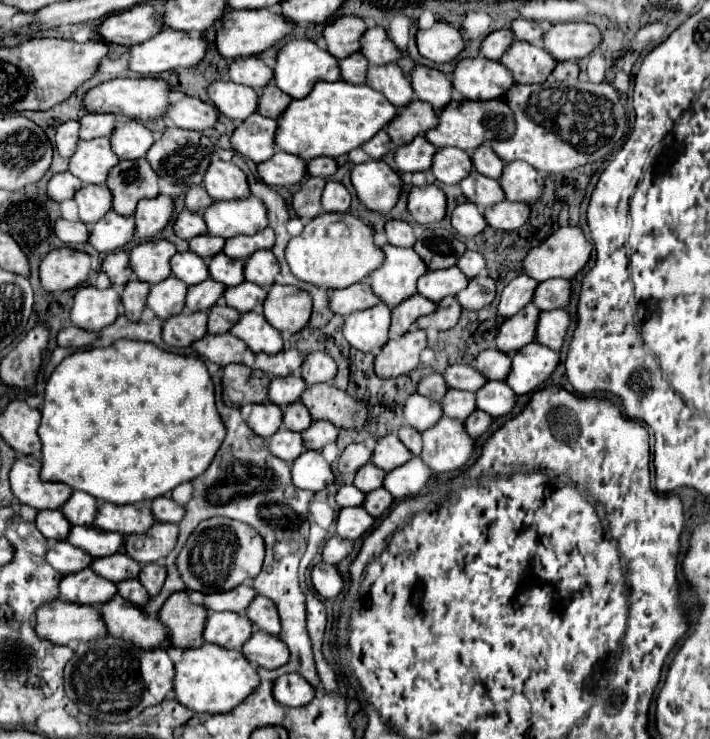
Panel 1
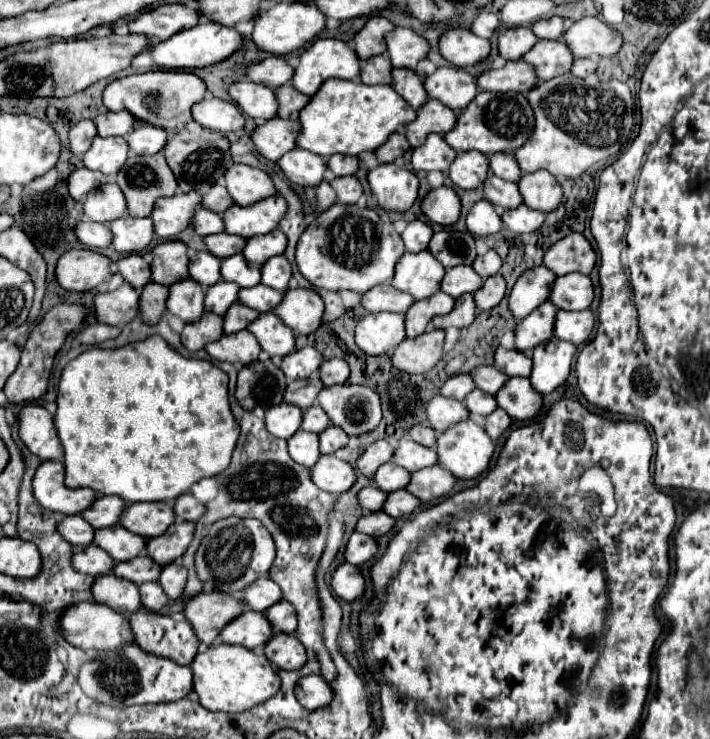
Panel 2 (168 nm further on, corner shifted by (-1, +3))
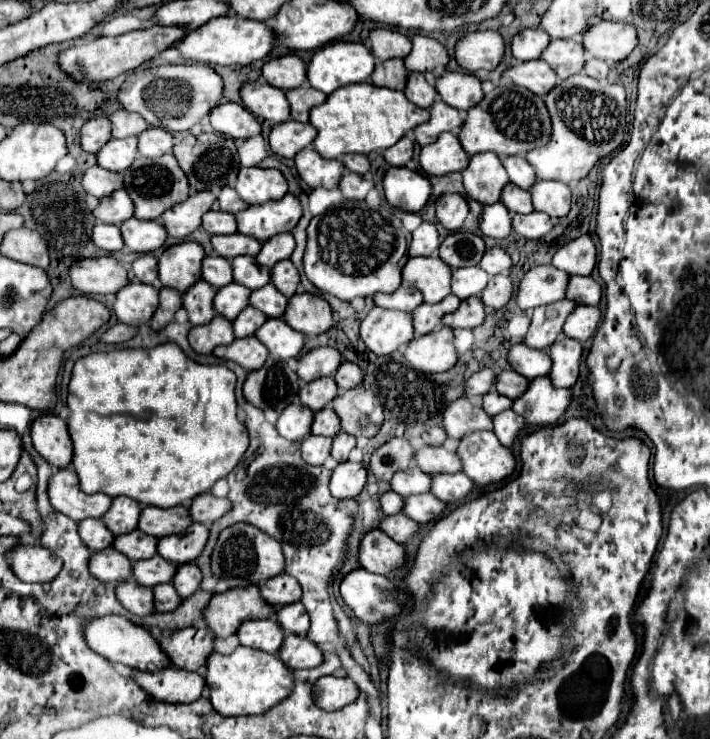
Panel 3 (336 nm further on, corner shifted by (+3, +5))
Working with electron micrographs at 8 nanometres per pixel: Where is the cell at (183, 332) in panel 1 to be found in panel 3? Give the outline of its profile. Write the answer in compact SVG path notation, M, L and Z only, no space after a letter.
M215 315L211 323L191 327L189 331L189 345L195 353L209 355L213 347L217 345L229 345L235 339L231 331L231 321L223 319L221 315Z

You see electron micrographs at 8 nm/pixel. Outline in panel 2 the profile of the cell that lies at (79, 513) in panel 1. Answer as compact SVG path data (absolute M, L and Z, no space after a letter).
M99 497L85 513L83 519L87 519L95 529L115 527L119 525L119 517L125 509L125 501L121 497Z

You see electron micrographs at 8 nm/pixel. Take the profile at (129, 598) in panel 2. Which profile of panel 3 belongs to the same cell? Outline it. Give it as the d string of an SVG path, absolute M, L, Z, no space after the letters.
M123 581L115 585L115 595L117 595L117 601L133 615L145 617L153 613L151 587L143 587L135 581Z

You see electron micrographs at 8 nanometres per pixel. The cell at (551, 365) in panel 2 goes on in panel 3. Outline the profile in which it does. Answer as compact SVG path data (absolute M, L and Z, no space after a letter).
M561 335L551 347L549 347L549 357L551 357L551 371L549 379L553 387L571 387L577 379L579 373L579 361L581 361L583 345L575 339L569 339Z

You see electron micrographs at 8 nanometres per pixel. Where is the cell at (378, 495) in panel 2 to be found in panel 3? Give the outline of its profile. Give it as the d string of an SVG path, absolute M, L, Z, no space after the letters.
M393 491L383 493L379 497L379 503L381 503L381 509L385 515L395 515L395 513L401 513L401 509L403 509L403 497L395 495Z

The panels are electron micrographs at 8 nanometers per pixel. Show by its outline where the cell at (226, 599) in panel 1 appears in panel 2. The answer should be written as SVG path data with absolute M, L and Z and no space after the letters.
M261 577L255 583L251 583L243 593L241 601L255 611L267 611L271 605L275 605L279 599L283 599L279 585L271 581L269 577Z

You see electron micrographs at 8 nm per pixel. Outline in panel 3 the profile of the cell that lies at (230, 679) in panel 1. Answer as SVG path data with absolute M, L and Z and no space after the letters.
M239 645L233 653L223 655L213 651L205 663L205 683L209 701L221 715L257 715L283 701L293 687L291 669L277 655Z

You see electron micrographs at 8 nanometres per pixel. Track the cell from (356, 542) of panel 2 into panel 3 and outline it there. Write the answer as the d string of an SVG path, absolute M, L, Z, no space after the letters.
M373 529L365 533L359 545L359 563L363 569L379 575L387 575L391 569L401 567L405 551L399 543L387 537L383 531Z

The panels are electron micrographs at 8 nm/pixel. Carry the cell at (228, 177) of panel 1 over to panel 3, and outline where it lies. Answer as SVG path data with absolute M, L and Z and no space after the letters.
M241 167L237 175L235 191L249 205L265 203L271 199L281 199L287 193L287 181L277 169Z

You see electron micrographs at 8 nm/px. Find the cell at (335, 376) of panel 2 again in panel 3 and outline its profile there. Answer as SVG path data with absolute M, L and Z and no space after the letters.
M343 361L339 365L339 369L335 371L333 379L335 383L341 387L341 389L351 389L351 387L357 387L361 383L361 369L355 365L355 363L349 363L349 361Z

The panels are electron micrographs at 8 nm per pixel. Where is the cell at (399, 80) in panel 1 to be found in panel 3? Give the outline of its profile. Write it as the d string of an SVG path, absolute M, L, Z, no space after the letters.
M421 73L407 75L407 85L405 85L403 93L411 103L415 103L417 107L423 107L423 109L427 109L435 101L435 95L437 95L435 87L429 85Z

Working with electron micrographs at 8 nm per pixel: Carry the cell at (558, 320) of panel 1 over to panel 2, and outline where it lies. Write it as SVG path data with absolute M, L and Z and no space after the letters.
M559 311L555 321L555 337L583 345L595 327L593 313L587 311Z

